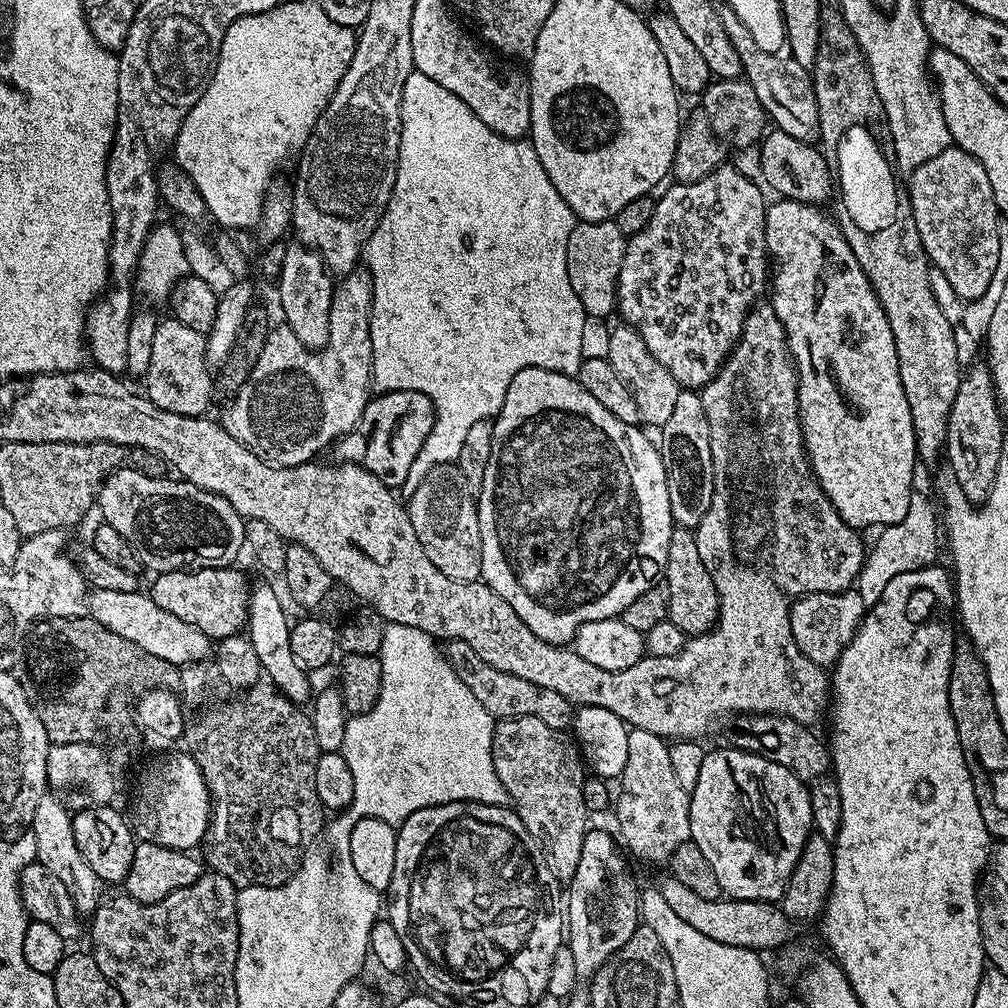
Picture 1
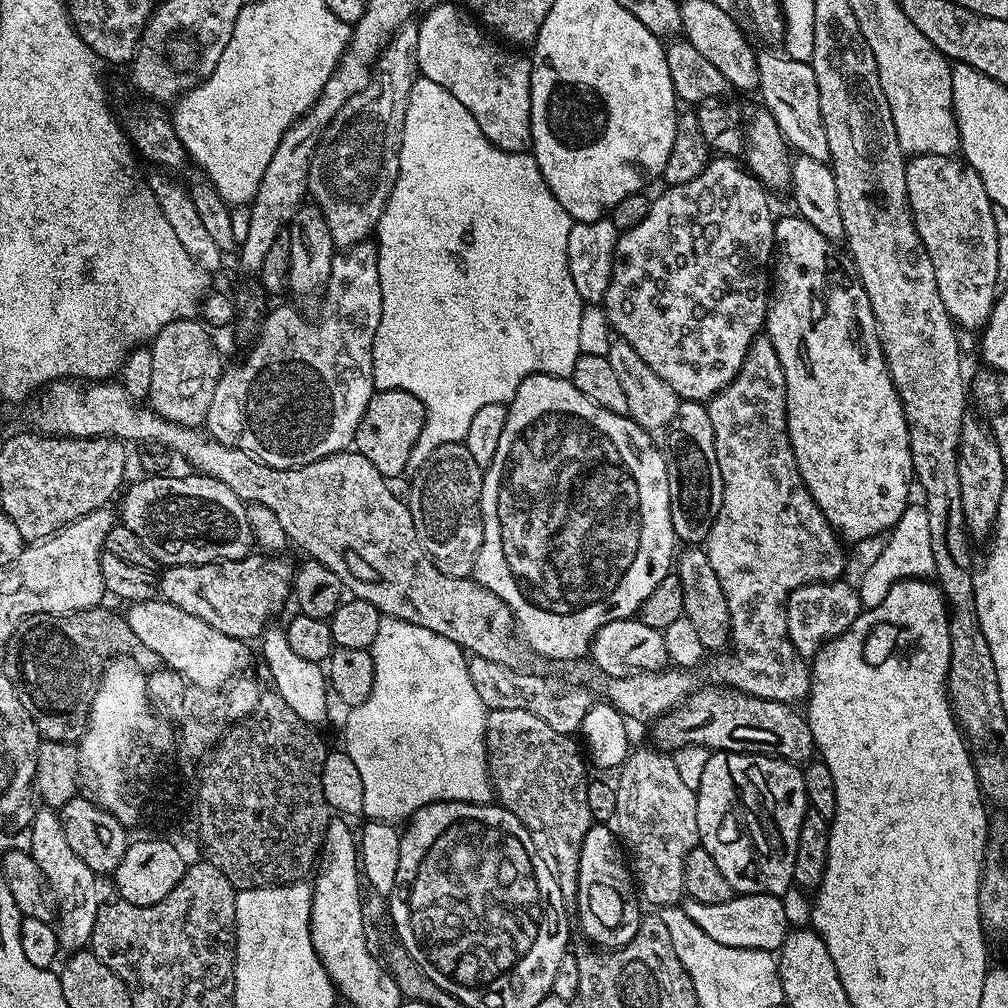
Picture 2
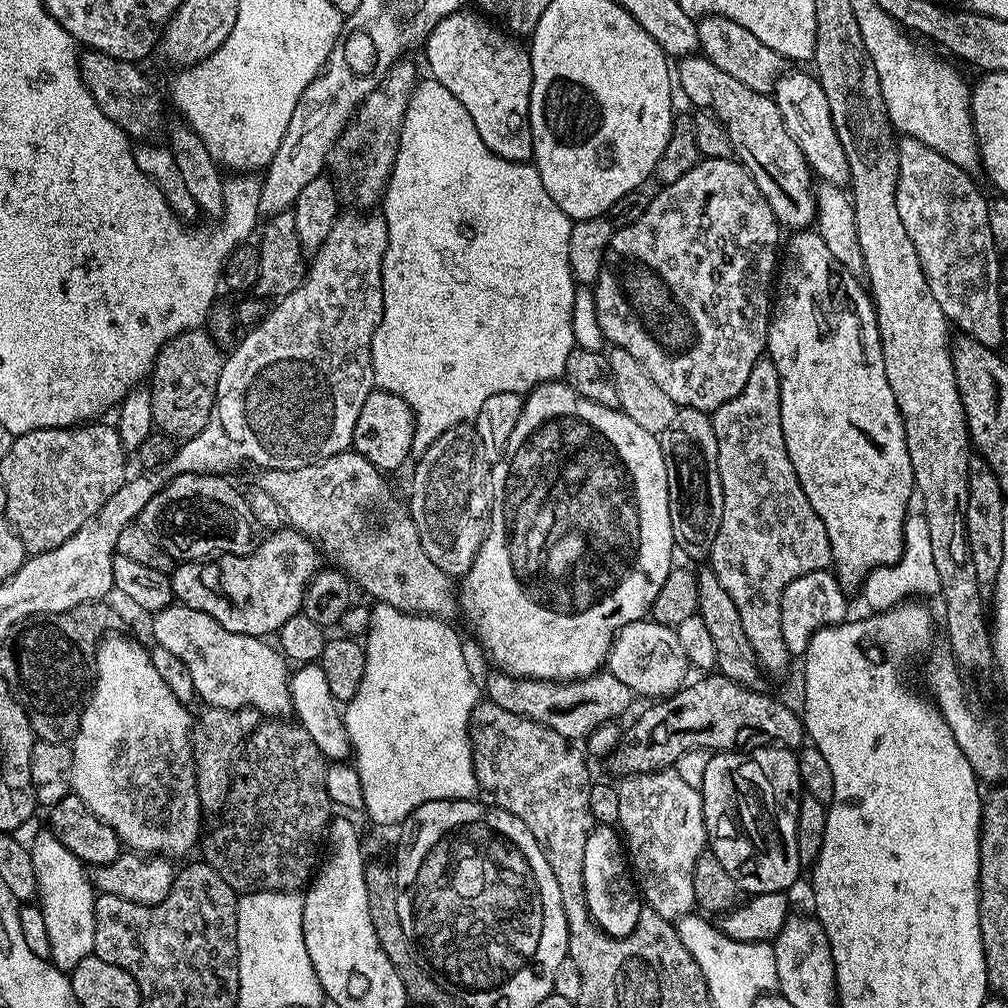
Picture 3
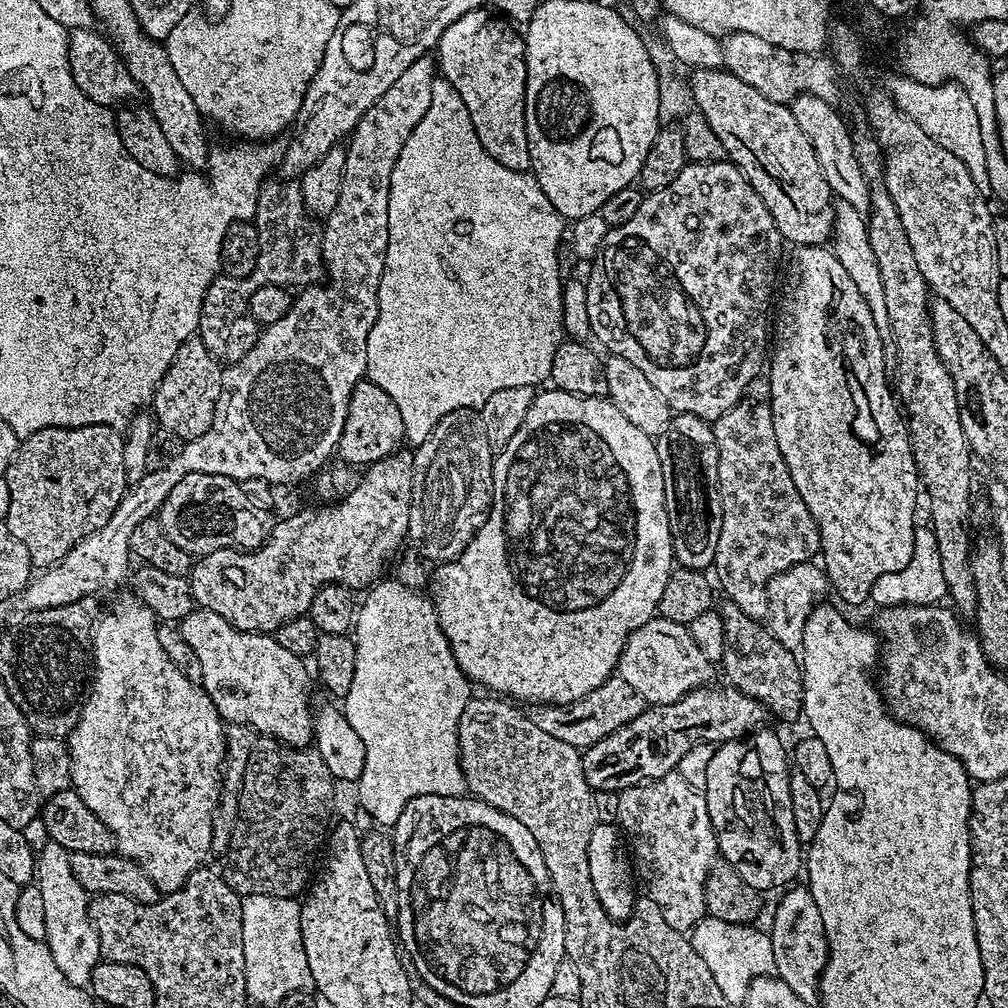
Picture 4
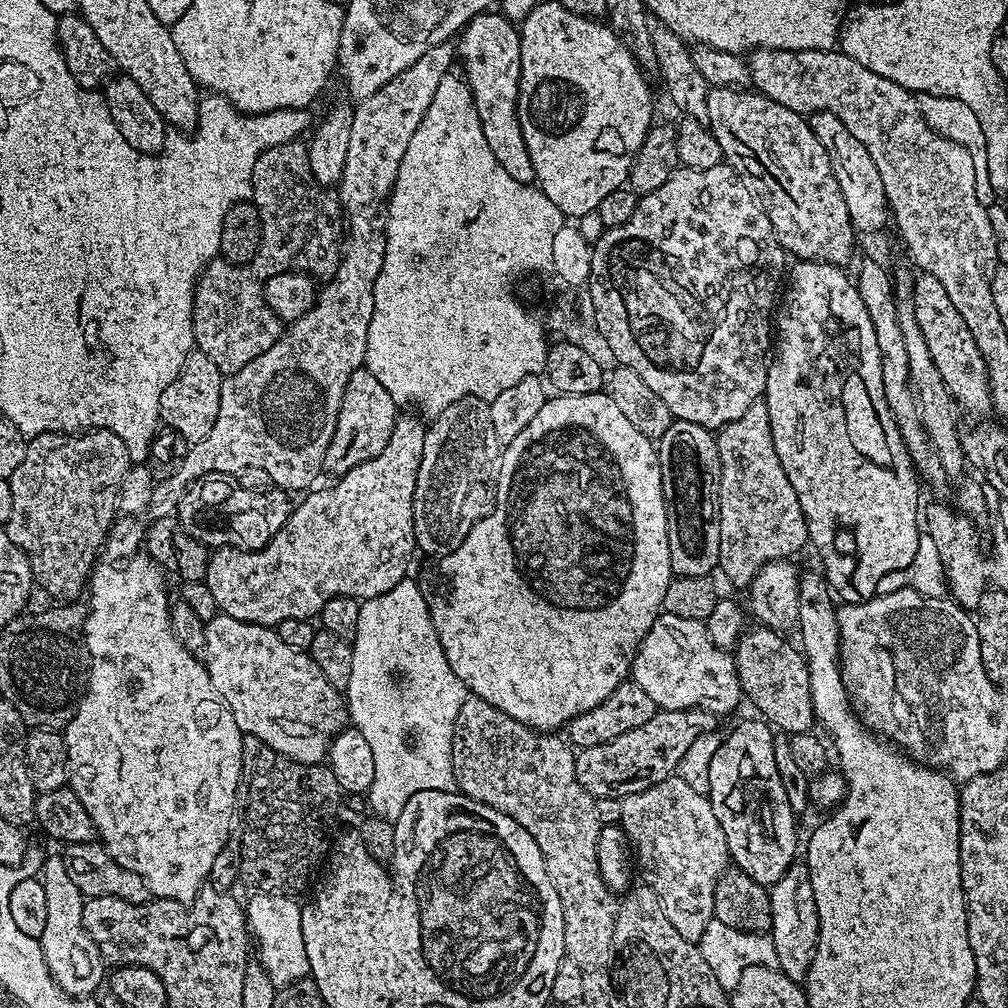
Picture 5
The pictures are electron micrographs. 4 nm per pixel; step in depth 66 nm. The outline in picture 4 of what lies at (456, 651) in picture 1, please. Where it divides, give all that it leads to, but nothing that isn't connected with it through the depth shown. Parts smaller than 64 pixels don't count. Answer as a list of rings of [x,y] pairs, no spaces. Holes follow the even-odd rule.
[[[613,674],[598,690],[592,690],[582,699],[574,701],[572,704],[538,704],[531,709],[530,715],[534,726],[541,730],[546,730],[546,734],[554,734],[562,742],[570,742],[570,746],[578,749],[586,749],[594,746],[606,734],[614,734],[626,722],[634,722],[643,714],[646,702],[630,682],[626,682],[618,674]]]

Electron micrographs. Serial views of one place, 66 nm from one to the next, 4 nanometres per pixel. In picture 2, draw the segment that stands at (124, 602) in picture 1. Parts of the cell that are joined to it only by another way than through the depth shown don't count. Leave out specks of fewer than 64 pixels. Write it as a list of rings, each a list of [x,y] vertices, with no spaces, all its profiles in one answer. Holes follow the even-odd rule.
[[[162,598],[128,604],[126,610],[130,630],[138,634],[142,646],[150,646],[150,650],[158,654],[161,665],[174,669],[191,684],[223,688],[229,676],[248,668],[249,645],[245,641],[230,638],[222,634],[222,630],[214,630],[214,626],[202,622],[202,618],[178,610],[178,606]]]

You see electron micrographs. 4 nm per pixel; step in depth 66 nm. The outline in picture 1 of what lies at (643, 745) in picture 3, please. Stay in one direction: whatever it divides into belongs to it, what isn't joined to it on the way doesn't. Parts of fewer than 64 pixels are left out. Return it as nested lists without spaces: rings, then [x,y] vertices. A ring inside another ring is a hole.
[[[741,714],[735,717],[732,728],[731,747],[741,748],[743,752],[754,752],[757,756],[770,762],[778,762],[778,766],[786,766],[790,774],[799,780],[811,782],[832,772],[832,753],[829,745],[815,736],[813,729],[800,724],[794,718],[785,716],[769,716],[767,714]]]

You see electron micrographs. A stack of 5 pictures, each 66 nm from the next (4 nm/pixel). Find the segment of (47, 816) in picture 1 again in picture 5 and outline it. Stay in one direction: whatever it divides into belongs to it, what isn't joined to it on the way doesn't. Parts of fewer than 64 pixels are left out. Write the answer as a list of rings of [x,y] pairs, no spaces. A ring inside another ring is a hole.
[[[56,854],[44,864],[42,881],[46,890],[47,919],[46,928],[39,939],[42,954],[46,958],[46,966],[57,986],[67,996],[88,998],[93,995],[96,987],[106,980],[106,965],[100,956],[98,946],[94,946],[94,938],[86,934],[82,926],[82,910],[86,897],[80,893],[78,886],[70,879],[64,865],[63,855]]]

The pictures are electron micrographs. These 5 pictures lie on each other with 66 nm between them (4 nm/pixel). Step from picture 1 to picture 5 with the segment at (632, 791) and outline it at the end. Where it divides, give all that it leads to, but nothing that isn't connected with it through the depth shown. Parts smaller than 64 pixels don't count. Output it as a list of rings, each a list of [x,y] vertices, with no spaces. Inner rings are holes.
[[[679,774],[647,788],[645,792],[630,794],[622,799],[622,818],[619,823],[628,835],[628,843],[638,857],[638,868],[644,871],[643,883],[654,889],[662,902],[670,926],[682,934],[682,938],[699,942],[706,926],[712,921],[714,910],[714,890],[721,874],[729,867],[730,857],[726,846],[726,834],[714,818],[707,795],[686,786]]]

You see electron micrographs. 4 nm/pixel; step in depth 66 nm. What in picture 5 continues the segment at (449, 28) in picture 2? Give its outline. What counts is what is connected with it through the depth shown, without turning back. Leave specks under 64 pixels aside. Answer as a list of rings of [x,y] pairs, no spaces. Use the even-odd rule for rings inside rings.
[[[499,11],[479,12],[459,33],[458,60],[461,65],[464,63],[462,76],[472,91],[486,146],[490,146],[490,154],[494,154],[498,166],[502,166],[510,178],[532,184],[536,178],[534,162],[530,162],[530,150],[526,150],[526,138],[522,138],[522,126],[516,109],[520,93],[521,58],[520,29]]]

